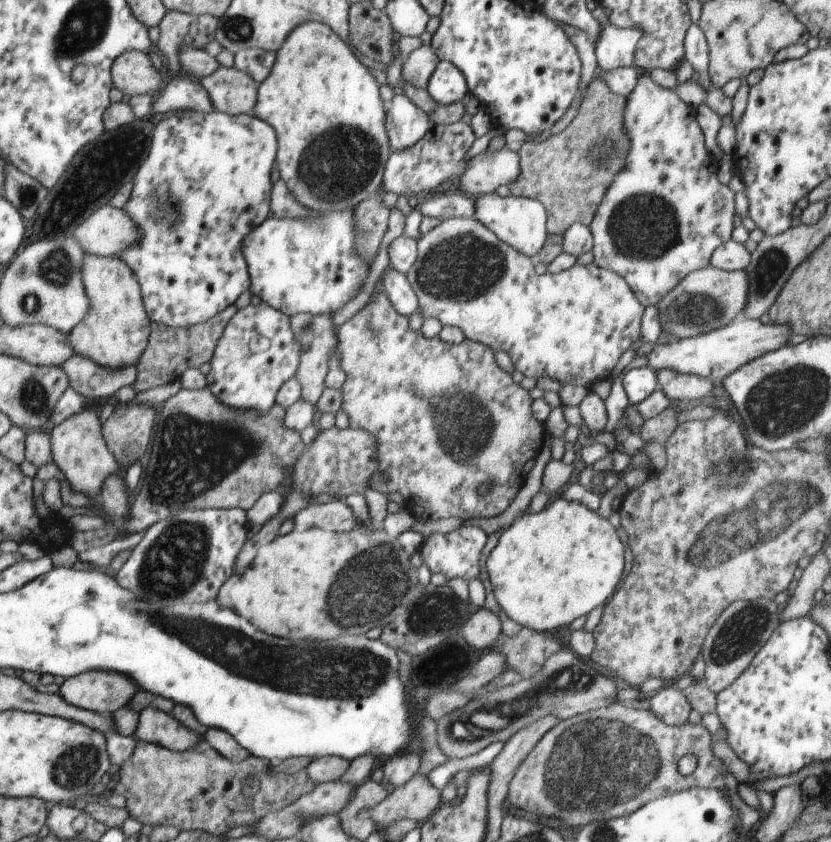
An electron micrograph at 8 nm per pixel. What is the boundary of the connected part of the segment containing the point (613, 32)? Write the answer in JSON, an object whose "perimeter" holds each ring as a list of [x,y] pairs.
{"perimeter":[[[598,5],[591,14],[601,24],[601,34],[595,47],[598,65],[604,73],[618,68],[633,67],[637,43],[642,37],[635,28],[617,28],[609,24],[606,12]]]}

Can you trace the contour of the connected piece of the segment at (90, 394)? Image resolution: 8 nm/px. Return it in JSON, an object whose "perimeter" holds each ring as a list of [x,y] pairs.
{"perimeter":[[[75,354],[60,367],[69,377],[70,387],[92,402],[114,396],[120,388],[132,385],[137,378],[136,364],[111,370]]]}

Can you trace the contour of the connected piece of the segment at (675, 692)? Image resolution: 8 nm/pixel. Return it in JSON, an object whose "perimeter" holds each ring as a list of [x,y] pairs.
{"perimeter":[[[675,685],[662,687],[648,696],[648,707],[651,712],[665,724],[679,726],[685,724],[691,713],[691,705],[683,690]]]}

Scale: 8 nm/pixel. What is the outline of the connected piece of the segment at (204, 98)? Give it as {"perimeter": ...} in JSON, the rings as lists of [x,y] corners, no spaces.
{"perimeter":[[[172,76],[162,92],[154,98],[153,113],[174,112],[174,110],[192,110],[210,113],[214,111],[209,95],[200,82],[192,78]]]}

